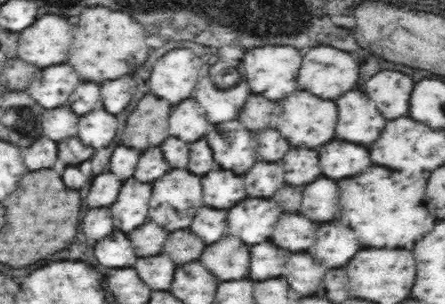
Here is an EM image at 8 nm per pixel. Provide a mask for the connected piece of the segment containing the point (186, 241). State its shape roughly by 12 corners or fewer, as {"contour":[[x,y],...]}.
{"contour":[[188,230],[172,232],[162,248],[176,264],[198,260],[204,242]]}

